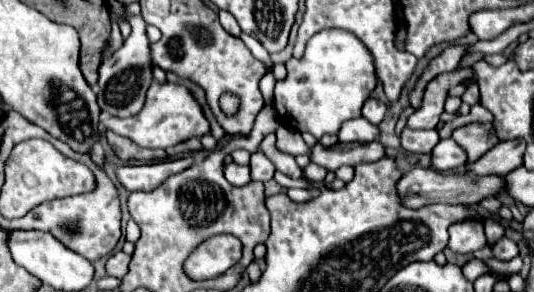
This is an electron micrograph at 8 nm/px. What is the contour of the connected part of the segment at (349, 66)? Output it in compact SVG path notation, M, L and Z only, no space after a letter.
M323 30L315 34L307 42L305 56L301 60L291 58L285 66L287 66L287 78L283 82L277 82L275 86L275 110L281 122L287 124L287 114L289 114L291 128L299 132L309 132L317 140L325 134L337 134L343 122L351 118L359 118L361 106L369 98L371 90L375 88L375 80L377 80L371 54L351 32L345 32L345 30Z

